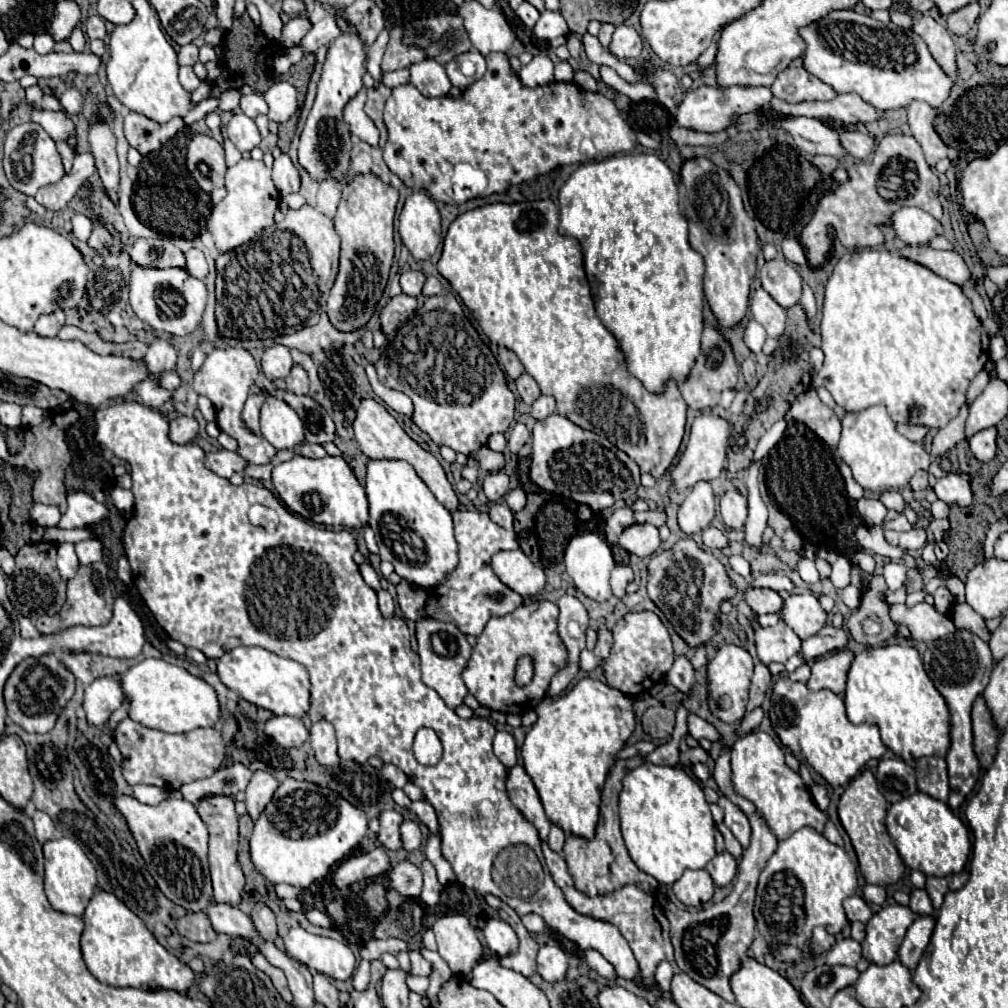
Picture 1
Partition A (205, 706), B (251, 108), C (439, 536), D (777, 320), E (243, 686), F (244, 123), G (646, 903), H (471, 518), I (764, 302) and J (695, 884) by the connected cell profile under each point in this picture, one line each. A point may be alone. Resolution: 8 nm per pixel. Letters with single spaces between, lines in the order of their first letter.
A
B
C
D I
E
F
G
H
J

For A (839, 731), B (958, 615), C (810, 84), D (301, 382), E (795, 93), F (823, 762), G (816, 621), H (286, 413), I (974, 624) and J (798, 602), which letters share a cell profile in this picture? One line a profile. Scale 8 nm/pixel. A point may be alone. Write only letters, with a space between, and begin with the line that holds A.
A F
B I
C E
D
G J
H

